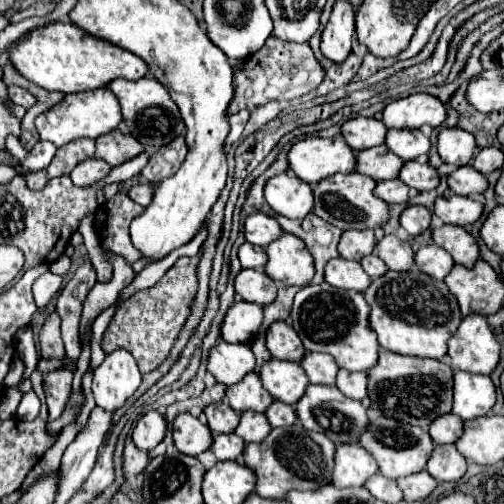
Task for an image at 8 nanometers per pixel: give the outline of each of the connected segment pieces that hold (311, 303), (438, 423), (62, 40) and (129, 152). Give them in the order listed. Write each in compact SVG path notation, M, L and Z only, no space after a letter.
M309 284L295 294L291 312L293 328L299 334L307 352L327 352L335 358L339 368L349 372L369 370L377 362L379 342L367 322L369 306L361 292L333 288L331 284Z
M443 414L441 418L435 418L431 422L429 436L437 444L451 444L457 442L461 430L463 430L463 420L455 418L455 414Z
M49 22L29 30L9 52L13 68L45 90L59 90L65 94L95 90L107 86L115 78L137 80L147 74L147 64L121 46L93 38L71 22Z
M115 128L107 134L101 134L97 138L95 156L103 158L109 166L119 166L125 160L137 156L139 152L143 152L143 146L131 134L125 134L119 128Z

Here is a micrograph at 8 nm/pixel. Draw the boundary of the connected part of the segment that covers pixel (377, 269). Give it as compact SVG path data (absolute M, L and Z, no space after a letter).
M375 254L363 256L359 264L363 266L363 270L365 270L371 278L379 278L381 274L385 274L385 272L387 272L387 266L385 266L385 264L383 264L383 260L379 260Z

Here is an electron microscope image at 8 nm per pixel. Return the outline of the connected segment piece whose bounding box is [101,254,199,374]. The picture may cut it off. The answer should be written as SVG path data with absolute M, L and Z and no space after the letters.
M199 254L193 258L181 256L155 286L147 290L139 290L129 300L125 300L117 308L115 316L111 318L101 338L103 352L109 354L115 348L125 348L137 360L141 374L155 370L167 358L175 336L179 334L185 318L189 316L189 306L197 292L197 278L195 278L197 262L199 262Z

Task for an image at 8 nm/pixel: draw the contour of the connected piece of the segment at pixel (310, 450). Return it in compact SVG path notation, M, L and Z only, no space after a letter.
M299 422L283 428L273 428L269 436L259 444L247 444L243 450L243 462L255 476L255 492L263 498L285 498L287 490L311 490L331 482L333 466L333 442L319 432L303 430Z

